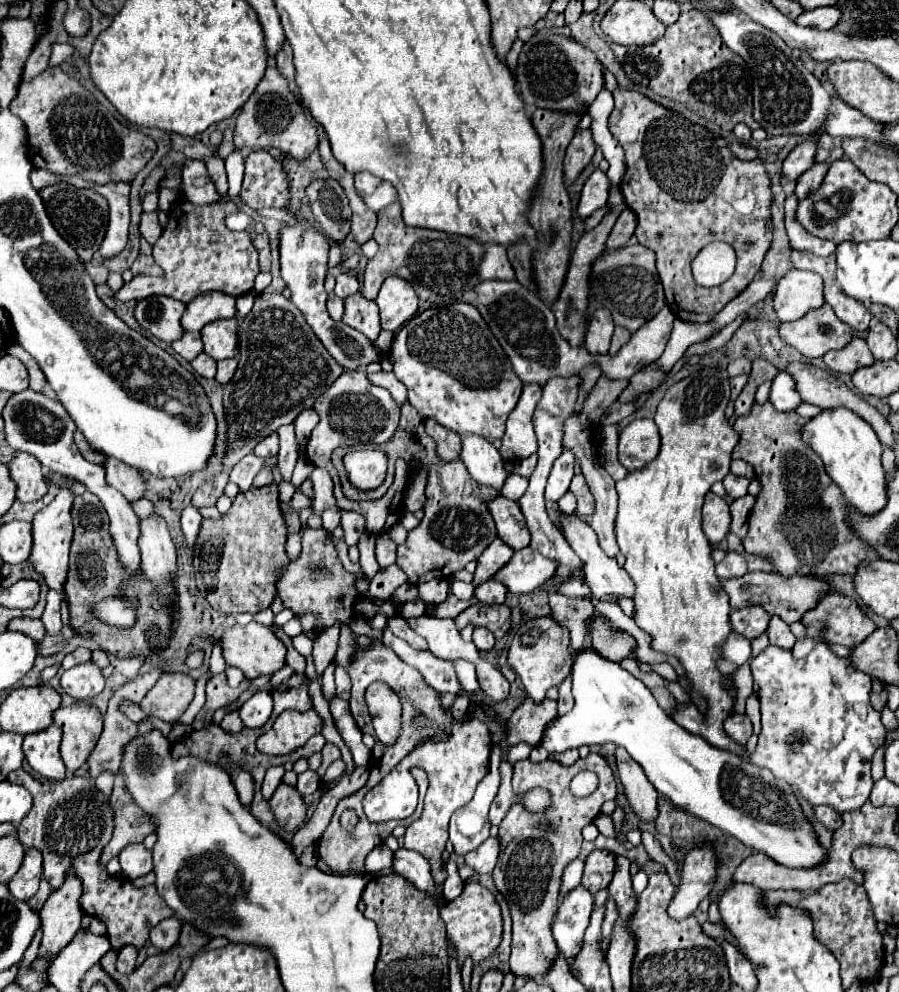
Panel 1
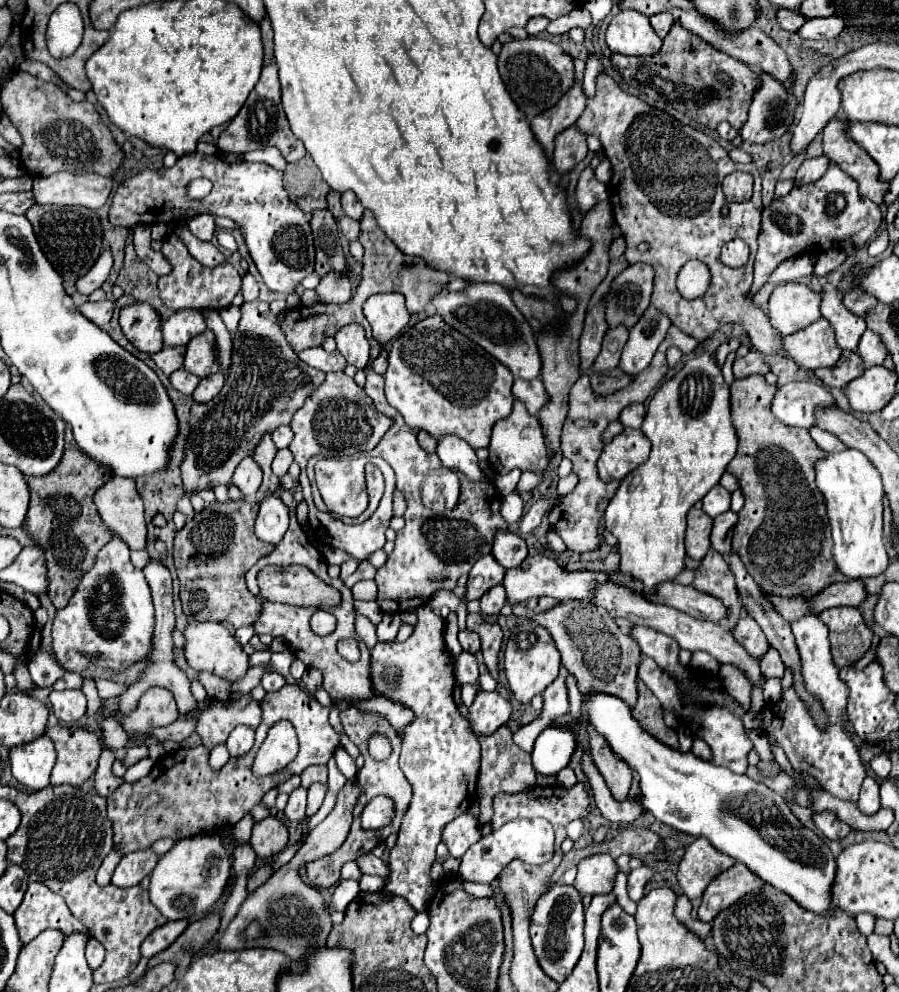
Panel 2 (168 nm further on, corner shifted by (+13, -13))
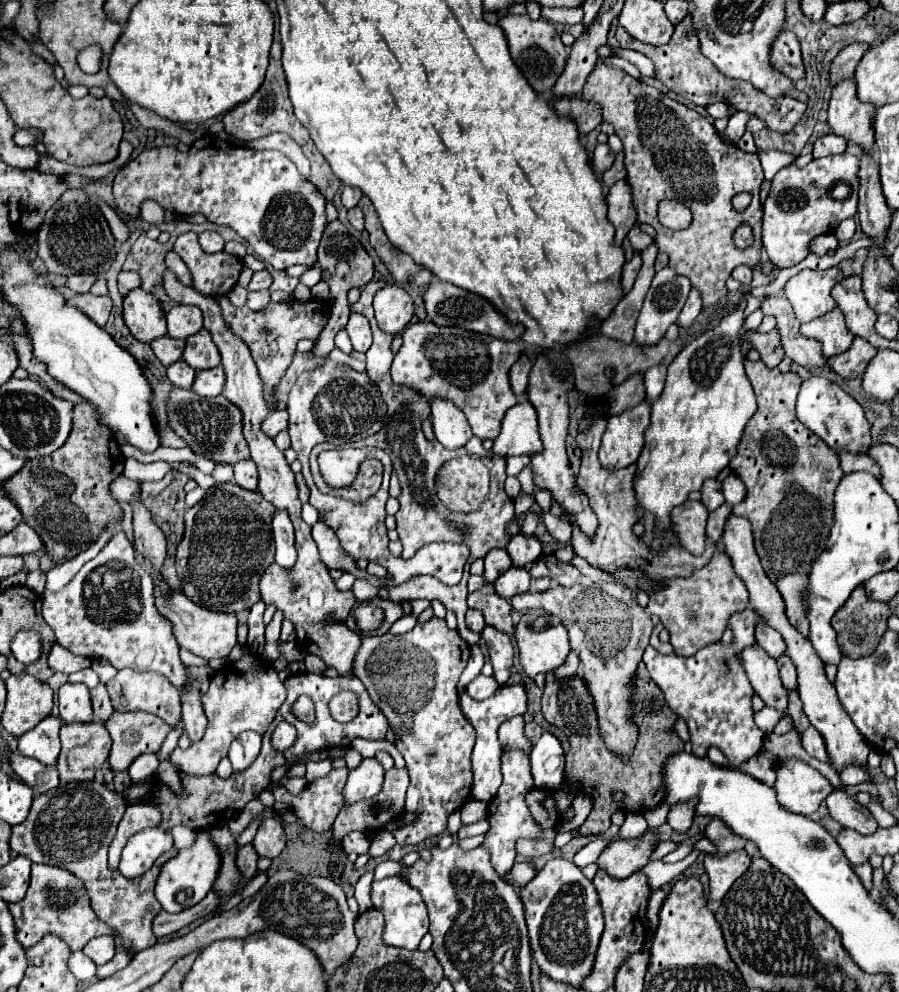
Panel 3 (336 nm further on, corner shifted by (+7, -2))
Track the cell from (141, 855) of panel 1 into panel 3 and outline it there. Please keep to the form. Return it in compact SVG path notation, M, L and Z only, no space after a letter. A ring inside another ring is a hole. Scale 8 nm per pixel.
M160 827L138 831L136 835L130 837L130 841L122 851L120 873L124 877L140 877L172 845L174 845L172 835Z

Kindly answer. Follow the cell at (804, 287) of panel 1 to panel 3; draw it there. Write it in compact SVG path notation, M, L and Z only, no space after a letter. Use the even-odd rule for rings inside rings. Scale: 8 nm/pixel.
M834 265L824 271L804 269L786 283L786 299L792 303L800 323L808 323L816 317L822 317L836 307L836 301L832 299L830 291L844 277L846 275L842 273L842 269Z

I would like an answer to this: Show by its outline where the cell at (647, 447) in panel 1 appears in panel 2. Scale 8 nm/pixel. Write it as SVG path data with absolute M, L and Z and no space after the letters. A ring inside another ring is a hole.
M626 428L604 446L598 458L598 474L604 482L624 480L632 470L644 464L650 456L650 442L640 430Z

